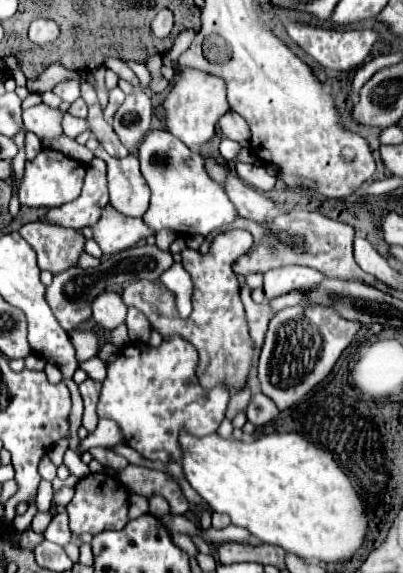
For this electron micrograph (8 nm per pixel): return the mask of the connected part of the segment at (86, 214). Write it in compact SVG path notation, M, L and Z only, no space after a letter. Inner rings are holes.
M102 160L102 168L98 166L94 174L90 172L90 180L84 182L82 194L72 202L66 202L56 208L48 208L48 212L44 214L44 222L78 230L78 228L94 224L100 216L100 208L104 208L106 204L108 204L106 164ZM92 178L98 178L98 180L92 180Z

